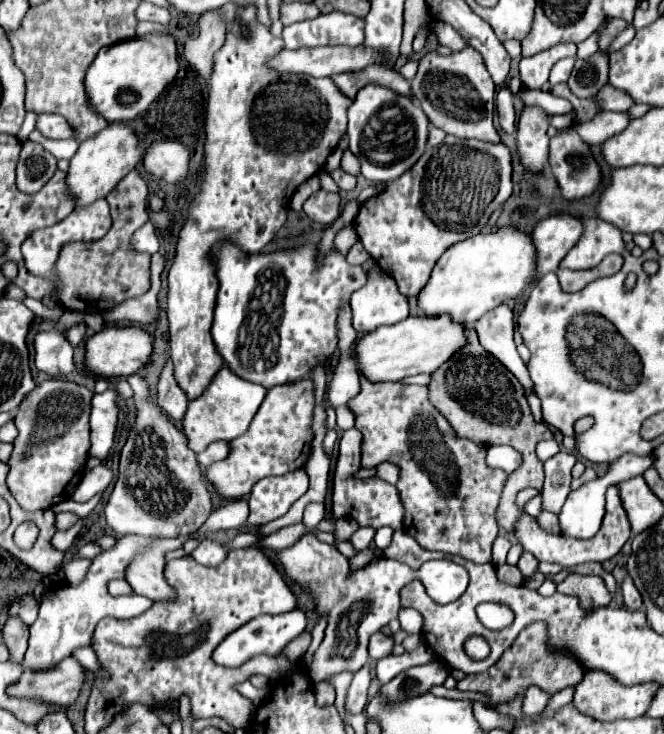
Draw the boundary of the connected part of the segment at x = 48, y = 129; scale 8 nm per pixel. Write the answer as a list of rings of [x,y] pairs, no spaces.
[[[40,113],[36,127],[46,139],[76,139],[74,127],[60,115],[48,115]]]

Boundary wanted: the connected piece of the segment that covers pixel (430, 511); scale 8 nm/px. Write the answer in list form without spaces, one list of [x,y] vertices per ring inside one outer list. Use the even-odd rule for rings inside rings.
[[[360,375],[360,393],[348,401],[348,407],[356,417],[356,429],[362,433],[362,467],[372,469],[388,461],[400,469],[396,489],[406,509],[404,531],[428,551],[460,555],[474,563],[490,563],[492,543],[498,535],[496,509],[508,475],[488,467],[484,459],[486,447],[470,439],[460,439],[456,431],[452,431],[444,415],[432,407],[428,387],[412,385],[410,391],[404,391],[402,383],[372,383],[366,375]]]

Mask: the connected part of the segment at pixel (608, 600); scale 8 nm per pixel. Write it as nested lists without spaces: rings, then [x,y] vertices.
[[[572,573],[562,583],[558,583],[558,591],[578,597],[580,605],[586,613],[592,613],[600,607],[608,607],[614,601],[604,579],[600,579],[598,575],[576,575],[576,573]]]

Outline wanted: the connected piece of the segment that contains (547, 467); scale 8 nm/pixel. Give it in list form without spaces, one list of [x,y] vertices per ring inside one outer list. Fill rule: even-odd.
[[[560,451],[558,455],[550,457],[544,463],[544,473],[546,473],[546,481],[544,487],[540,491],[542,495],[542,503],[546,511],[552,513],[560,513],[560,507],[564,505],[564,499],[568,495],[570,489],[570,481],[572,481],[572,467],[576,463],[576,455],[568,453],[568,451]]]

